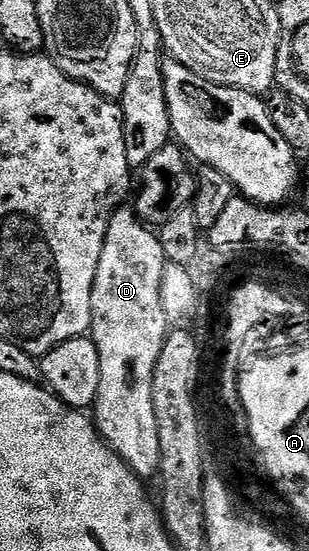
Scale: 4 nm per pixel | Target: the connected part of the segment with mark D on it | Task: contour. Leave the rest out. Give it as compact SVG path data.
M124 205L112 214L110 225L106 229L106 241L102 245L102 257L98 261L98 273L94 277L94 289L92 290L92 326L90 328L90 338L96 342L98 357L100 358L100 380L98 381L98 393L94 404L94 422L96 430L99 431L101 439L112 448L122 462L141 481L148 481L151 475L155 476L160 469L160 442L158 441L158 417L154 413L154 401L152 400L152 382L154 381L154 369L158 365L158 357L162 353L164 343L169 337L170 320L162 309L162 273L166 266L166 260L162 253L159 234L149 224L142 222L136 216L135 210L131 206Z

